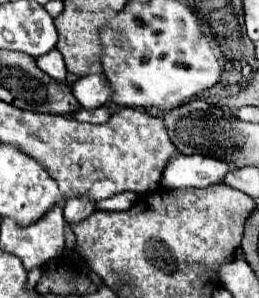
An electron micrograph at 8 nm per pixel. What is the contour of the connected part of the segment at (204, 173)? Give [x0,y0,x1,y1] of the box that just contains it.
[160,155,232,189]

